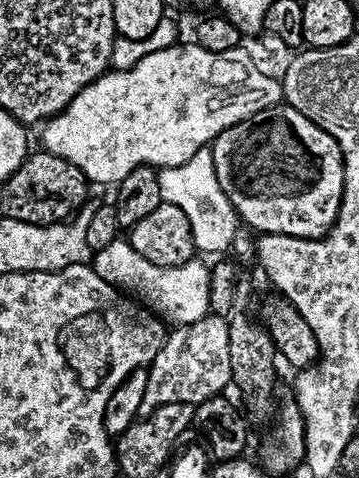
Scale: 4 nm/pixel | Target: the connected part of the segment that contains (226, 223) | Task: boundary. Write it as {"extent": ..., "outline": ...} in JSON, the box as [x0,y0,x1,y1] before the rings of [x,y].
{"extent":[157,157,239,257],"outline":[[[194,157],[183,161],[183,165],[162,167],[157,172],[161,198],[171,205],[179,205],[183,213],[187,213],[187,221],[191,223],[193,246],[198,252],[210,251],[213,257],[220,256],[233,243],[237,235],[239,220],[237,211],[227,201],[227,193],[219,185],[219,177],[215,173],[215,161],[211,157]]]}

